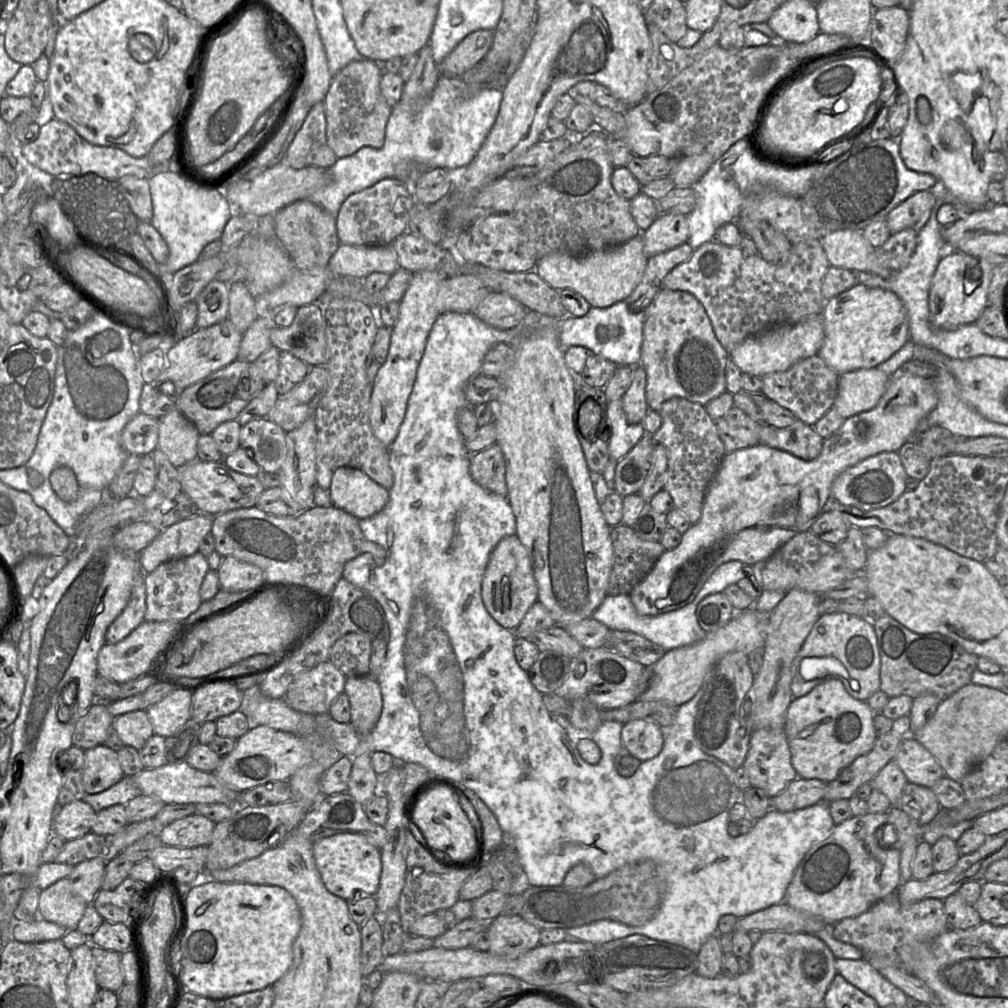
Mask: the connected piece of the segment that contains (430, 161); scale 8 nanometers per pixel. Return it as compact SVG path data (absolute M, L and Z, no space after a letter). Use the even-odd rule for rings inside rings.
M441 76L428 99L417 113L413 113L410 103L398 102L392 107L385 129L384 144L380 149L362 147L354 154L338 158L328 170L329 183L311 194L307 200L337 216L343 202L351 195L360 192L377 182L394 176L396 165L403 160L414 160L429 169L446 170L467 166L475 157L493 127L503 98L502 89L469 87L459 77Z

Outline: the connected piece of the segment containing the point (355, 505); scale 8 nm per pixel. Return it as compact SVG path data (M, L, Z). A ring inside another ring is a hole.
M353 467L337 468L329 490L332 505L359 520L380 512L389 501L389 490Z

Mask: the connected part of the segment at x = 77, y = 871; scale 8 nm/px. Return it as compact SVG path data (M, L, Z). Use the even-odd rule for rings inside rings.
M94 858L75 865L68 876L73 891L90 905L101 890L107 861Z

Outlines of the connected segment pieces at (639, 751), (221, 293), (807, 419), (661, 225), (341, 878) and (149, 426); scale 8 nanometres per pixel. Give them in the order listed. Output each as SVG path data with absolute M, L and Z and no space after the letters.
M643 719L627 722L621 731L623 746L642 762L661 752L664 739L665 730L662 727Z
M213 279L194 300L197 304L196 329L207 328L228 316L229 285Z
M819 356L804 358L789 369L762 377L762 393L783 408L793 412L799 420L813 426L833 406L840 375Z
M660 213L652 225L641 232L645 256L650 258L688 242L687 216L675 213Z
M341 832L313 842L313 855L322 881L329 892L345 900L359 895L375 895L382 871L381 850L373 846L362 833Z
M138 413L124 427L122 446L128 454L151 454L158 444L159 419Z

